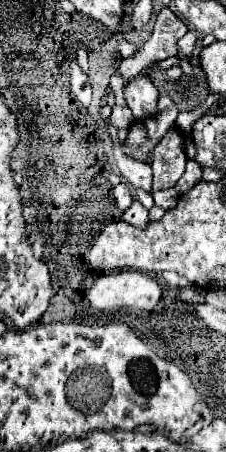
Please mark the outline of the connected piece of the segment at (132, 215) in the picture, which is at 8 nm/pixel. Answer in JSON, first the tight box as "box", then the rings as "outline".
{"box":[122,201,150,229],"outline":[[[134,201],[132,205],[130,205],[130,209],[126,209],[126,213],[124,213],[124,217],[122,217],[126,223],[130,223],[130,225],[134,225],[134,227],[138,227],[138,229],[146,229],[148,227],[148,223],[150,223],[150,217],[148,217],[148,209],[144,209],[142,207],[142,203],[138,203],[138,201]]]}

